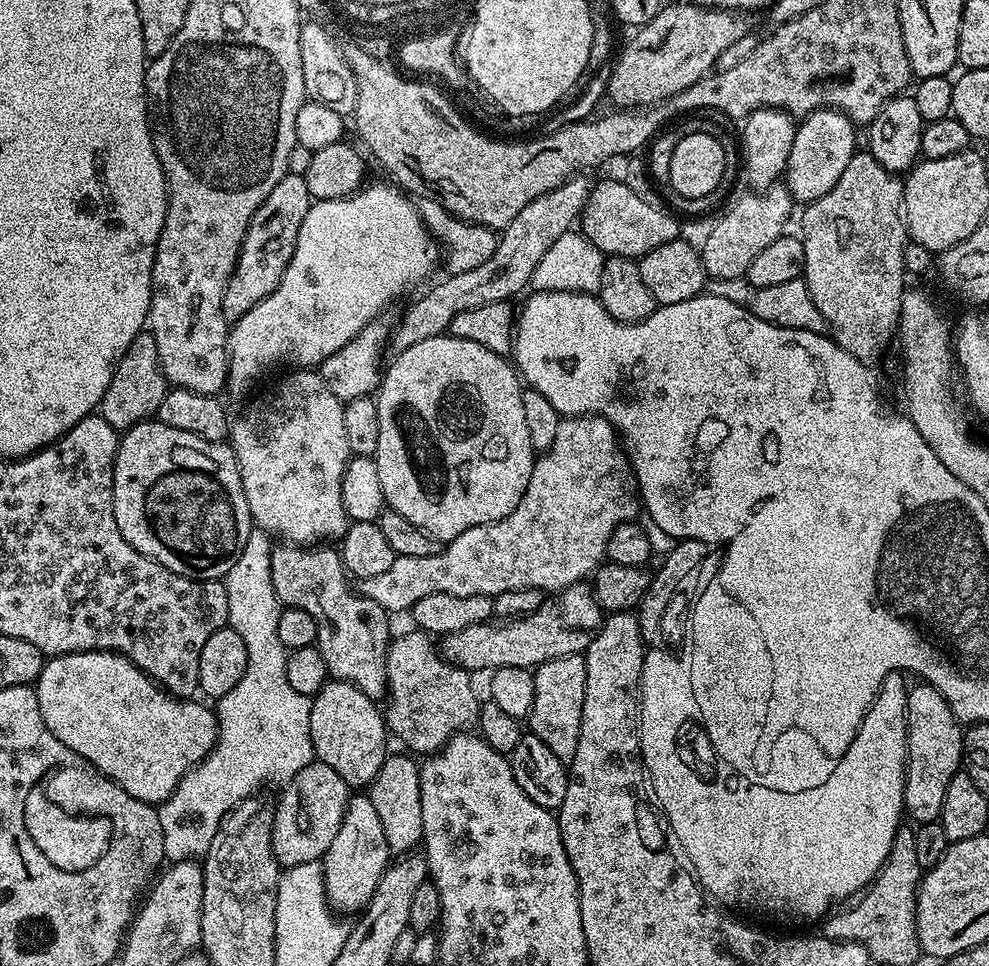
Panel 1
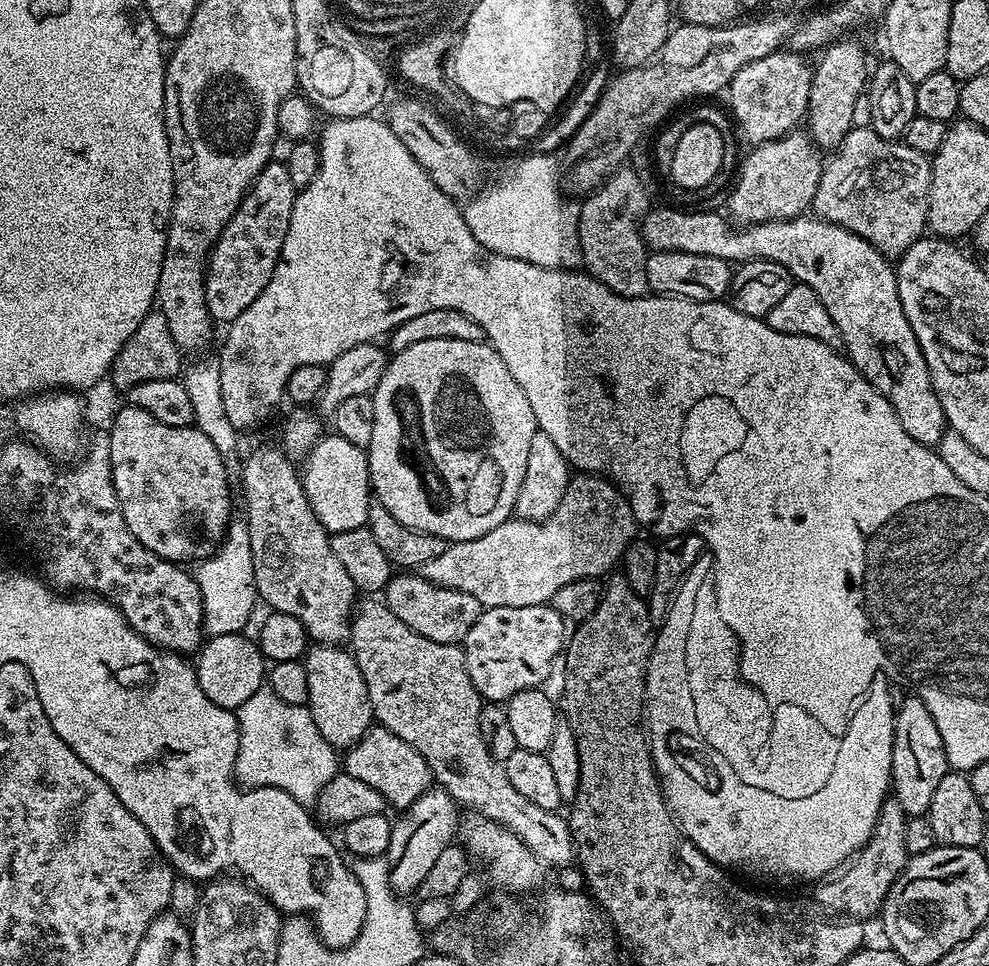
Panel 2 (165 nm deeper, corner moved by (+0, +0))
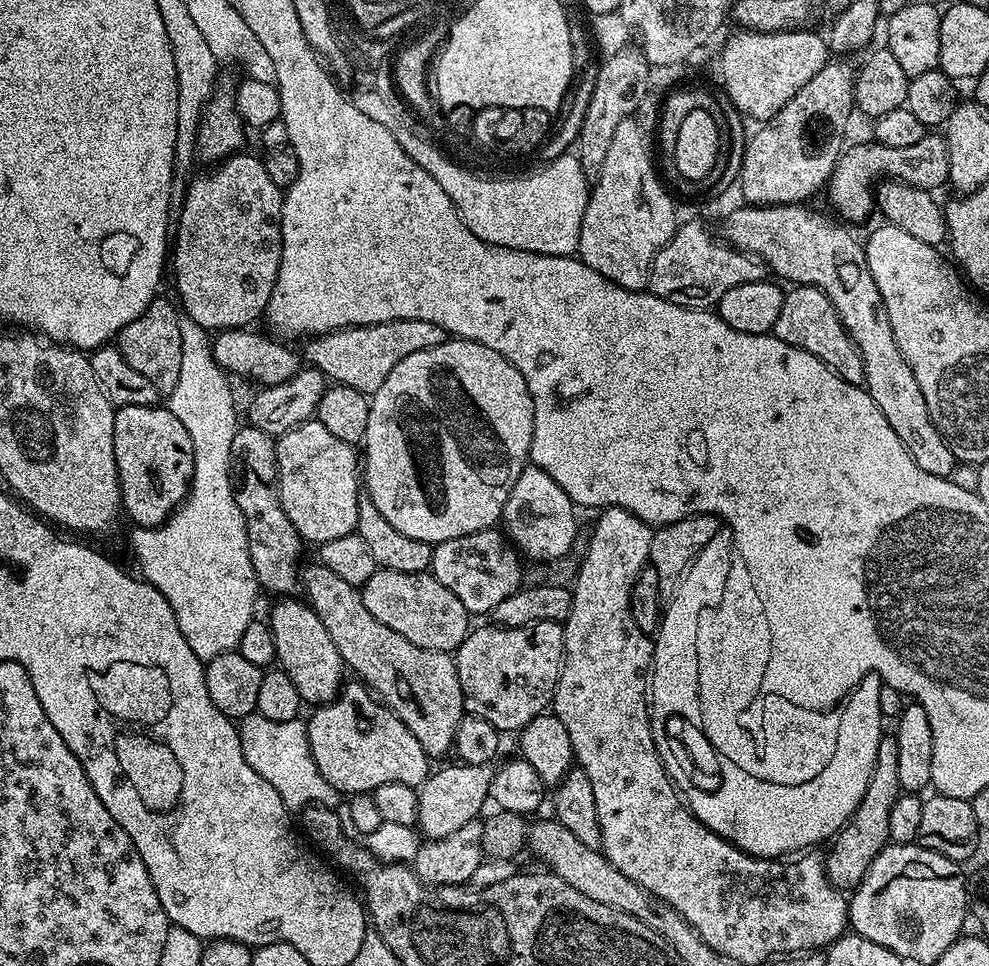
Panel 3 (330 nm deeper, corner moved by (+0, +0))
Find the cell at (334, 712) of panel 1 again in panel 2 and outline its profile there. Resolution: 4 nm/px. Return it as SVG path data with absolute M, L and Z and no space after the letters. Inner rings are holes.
M316 644L309 647L302 657L306 672L306 686L308 687L307 708L314 718L314 726L322 733L322 738L330 742L330 746L337 750L347 750L360 741L373 727L374 717L370 694L366 690L366 678L362 678L362 670L358 670L358 662L351 651L334 644Z

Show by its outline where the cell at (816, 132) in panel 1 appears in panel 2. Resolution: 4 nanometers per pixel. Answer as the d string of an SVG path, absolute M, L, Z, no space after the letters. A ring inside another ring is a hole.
M845 38L828 45L821 53L818 66L813 69L808 99L807 131L822 150L834 150L855 125L854 114L858 98L863 95L868 80L868 65L861 46Z

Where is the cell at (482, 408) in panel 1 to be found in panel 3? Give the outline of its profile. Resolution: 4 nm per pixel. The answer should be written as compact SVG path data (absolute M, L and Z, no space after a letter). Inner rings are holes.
M449 338L430 350L418 350L418 354L402 358L402 362L398 362L398 366L394 366L394 370L386 374L386 382L382 382L382 386L371 393L370 403L370 422L366 422L366 434L362 441L362 480L366 485L366 495L374 502L374 506L378 506L378 510L382 510L382 515L386 522L390 522L390 526L402 530L402 534L409 538L418 538L435 546L450 538L462 538L462 534L474 534L478 530L491 528L501 519L515 482L530 464L534 434L534 402L526 386L526 378L522 378L522 374L513 364L506 362L502 354L490 350L490 346L482 346L477 340Z

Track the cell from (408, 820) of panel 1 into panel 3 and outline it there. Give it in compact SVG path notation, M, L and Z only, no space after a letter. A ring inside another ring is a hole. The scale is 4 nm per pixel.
M345 683L335 700L319 705L313 711L316 713L307 717L310 752L314 754L314 762L322 778L326 778L326 782L330 782L330 786L340 794L371 794L378 786L386 786L386 782L402 782L419 789L430 775L430 757L422 750L418 738L414 738L407 726L385 704L380 703L367 684L355 683Z

